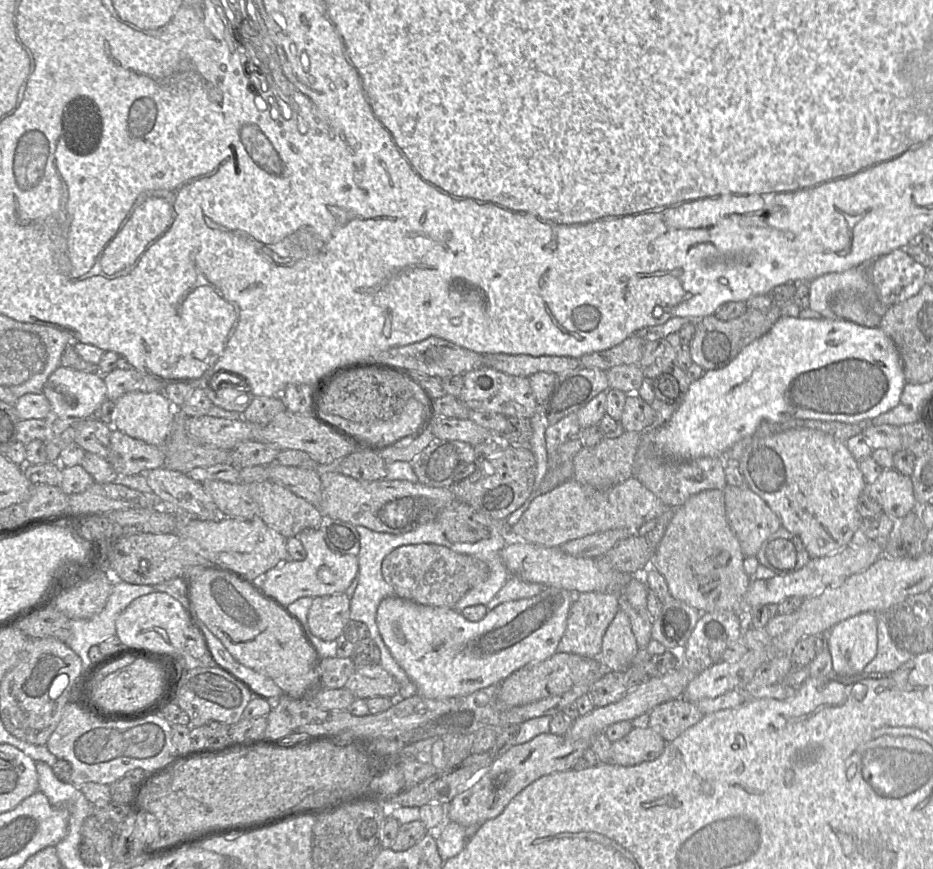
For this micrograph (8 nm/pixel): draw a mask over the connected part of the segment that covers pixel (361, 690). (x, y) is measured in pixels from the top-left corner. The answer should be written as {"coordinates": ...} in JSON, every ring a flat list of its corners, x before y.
{"coordinates":[[379,664,356,667,355,672,350,676,344,687,356,699,392,698,399,692,399,683]]}

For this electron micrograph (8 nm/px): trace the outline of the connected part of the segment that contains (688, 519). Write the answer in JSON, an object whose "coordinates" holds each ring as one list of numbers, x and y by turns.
{"coordinates":[[704,490,692,495,684,504,675,508,648,568,656,570,663,576,672,598,687,603,701,613,717,611,739,613,744,609,743,598,752,581,744,570,743,559,739,541,727,520,723,491]]}

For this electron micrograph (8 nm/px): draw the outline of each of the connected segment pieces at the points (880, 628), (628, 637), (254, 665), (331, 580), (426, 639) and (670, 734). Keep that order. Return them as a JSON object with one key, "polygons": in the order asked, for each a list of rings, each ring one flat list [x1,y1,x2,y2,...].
{"polygons":[[[885,612,877,615,877,652,862,672,890,672,898,669,913,656,910,652,900,649,891,638,889,627,886,622]],[[618,609,603,635,601,651,597,659,604,670,622,671,640,659,640,656,628,616]],[[195,567,186,572,188,595,195,614,242,665,274,681,284,695,293,697,302,693,316,677,316,655,297,623,282,609,266,599,251,583,227,573]],[[305,529,297,538,303,544,306,557,303,561,287,560,268,570,259,581,263,590,288,606,299,598,329,596,345,593,359,572,356,556,341,555,327,546,322,533,318,529]],[[545,587,539,594,533,597,502,603,488,611,483,619,472,622,464,618,455,608,422,605,397,596,391,596,380,602,376,612,376,624,391,655,398,665,405,671,410,680,416,685,417,694,429,699,446,699,469,695,490,685,499,685,505,678,519,668,546,660,555,654,556,648,566,628,567,618,573,599,574,595,567,590,556,587]],[[678,698,654,707,649,712,648,727,660,734,666,742,671,742,703,716,693,702]]]}

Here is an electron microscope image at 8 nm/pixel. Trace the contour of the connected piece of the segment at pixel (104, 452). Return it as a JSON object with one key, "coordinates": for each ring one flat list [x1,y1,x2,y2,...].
{"coordinates":[[89,417,79,425,74,442,85,451,107,458,110,452,111,426,99,421,96,417]]}

